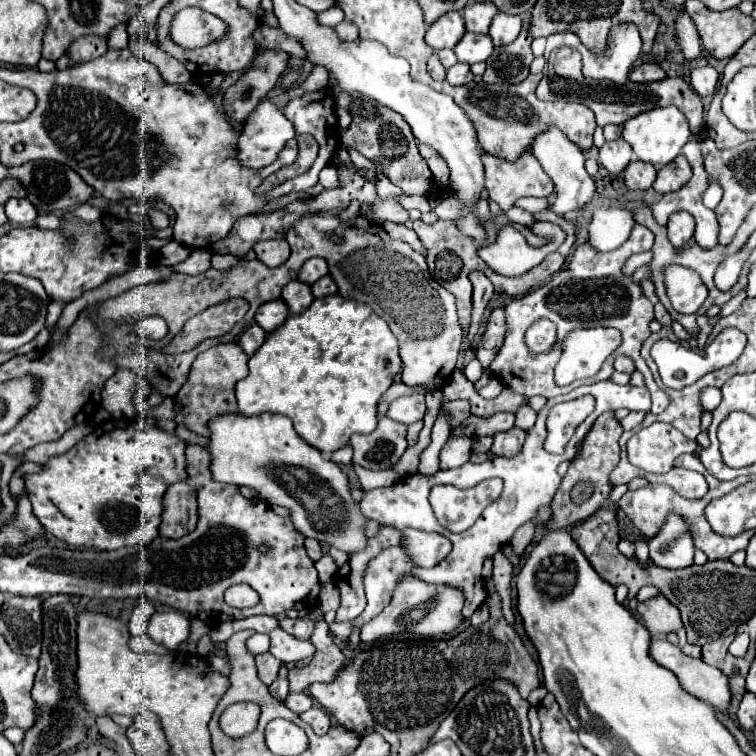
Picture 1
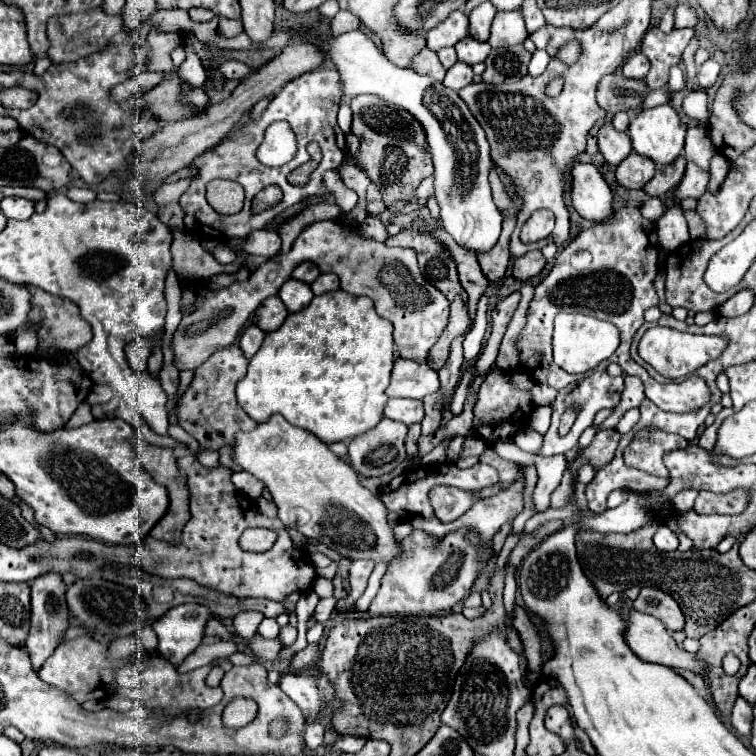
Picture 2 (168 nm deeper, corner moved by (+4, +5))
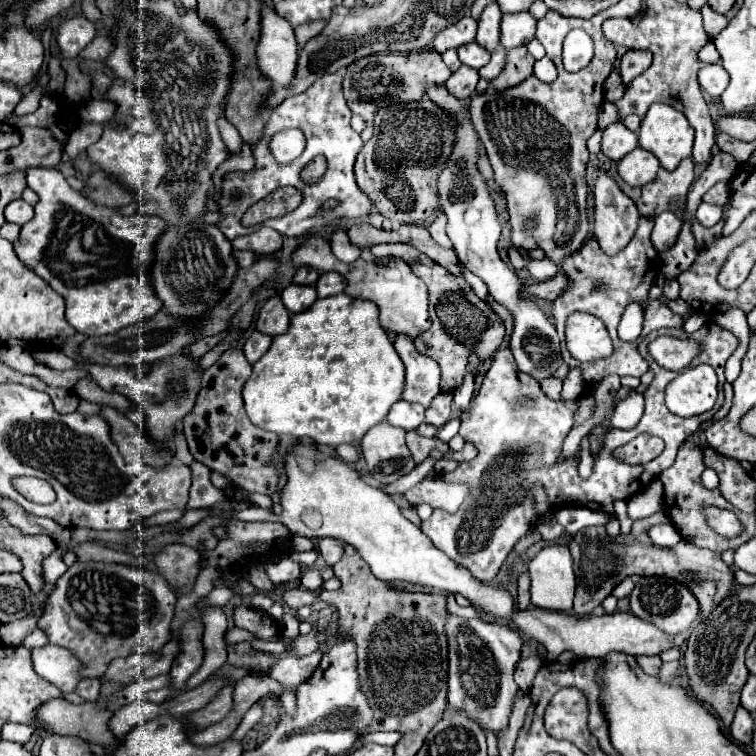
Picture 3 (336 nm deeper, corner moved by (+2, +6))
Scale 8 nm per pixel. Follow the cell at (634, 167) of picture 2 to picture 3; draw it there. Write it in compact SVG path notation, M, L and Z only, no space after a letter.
M637 147L635 151L631 151L629 155L625 155L619 165L617 171L621 175L621 179L631 185L631 187L643 187L647 185L659 171L659 159L651 153L645 151L641 147Z

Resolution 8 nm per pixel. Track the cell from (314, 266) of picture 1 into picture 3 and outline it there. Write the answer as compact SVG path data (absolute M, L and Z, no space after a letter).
M301 267L295 277L293 277L293 283L295 285L315 285L317 283L317 277L319 277L319 271L313 269L313 267Z

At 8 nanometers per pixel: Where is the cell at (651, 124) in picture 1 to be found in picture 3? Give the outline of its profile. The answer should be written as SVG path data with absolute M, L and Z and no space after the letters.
M653 103L645 115L645 119L641 121L641 129L639 129L639 145L647 151L651 151L659 161L661 161L661 167L673 171L679 161L691 157L691 149L693 149L693 137L695 137L695 131L691 129L687 117L673 109L671 105L665 105L665 103Z

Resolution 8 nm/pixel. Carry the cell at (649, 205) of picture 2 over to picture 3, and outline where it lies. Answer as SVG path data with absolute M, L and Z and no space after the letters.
M725 217L717 223L717 225L713 225L711 229L707 229L707 227L701 227L697 221L693 223L693 235L695 235L695 241L697 241L697 245L711 245L715 239L719 239L721 237L721 229L723 229L723 221L725 221Z

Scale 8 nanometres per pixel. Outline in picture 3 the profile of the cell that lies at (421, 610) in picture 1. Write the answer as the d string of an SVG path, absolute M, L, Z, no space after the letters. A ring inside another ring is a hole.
M705 323L699 331L687 335L683 328L669 328L653 331L639 343L639 353L649 361L649 367L655 371L655 379L651 381L649 389L645 391L645 411L639 423L631 429L609 429L607 437L603 439L603 449L599 453L593 453L593 471L587 479L579 477L575 457L563 457L561 447L563 441L573 427L573 415L577 409L577 399L571 401L551 401L547 395L541 391L539 383L535 383L531 377L521 373L513 361L513 353L509 349L501 349L495 353L493 363L483 379L481 389L473 397L471 409L461 415L461 429L459 435L463 441L475 445L477 457L471 461L459 463L459 467L451 473L445 473L443 479L447 481L461 481L471 485L471 493L467 495L467 501L457 509L457 513L447 513L443 509L435 509L433 515L423 521L421 531L433 541L435 547L439 547L443 553L447 553L455 563L469 567L471 573L483 581L489 583L501 569L503 561L507 555L513 551L517 541L535 527L539 521L539 511L535 507L535 483L541 483L549 505L553 511L559 511L567 505L583 505L583 507L595 507L597 511L603 511L607 515L613 515L613 503L617 499L627 501L643 485L649 485L655 477L659 477L661 471L673 465L677 457L679 445L693 435L703 421L711 419L713 413L721 407L723 403L723 393L719 393L717 405L705 413L705 415L695 415L695 417L677 417L669 415L669 409L665 407L665 385L669 371L655 365L655 359L649 355L647 345L659 335L669 335L677 338L693 339L699 341L699 357L695 357L693 365L707 363L711 365L717 375L719 375L719 391L723 389L725 375L723 367L727 357L737 349L739 339L719 327L717 323ZM529 395L535 399L535 407L531 409L515 409L515 397ZM651 431L651 435L657 435L665 441L665 451L655 457L653 461L641 465L641 467L629 467L625 463L617 463L617 459L611 455L613 449L629 443L635 439L639 433Z

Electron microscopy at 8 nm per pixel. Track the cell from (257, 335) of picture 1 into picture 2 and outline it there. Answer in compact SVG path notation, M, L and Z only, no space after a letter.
M249 324L249 326L243 330L243 334L241 334L241 338L239 338L239 346L241 346L245 358L251 358L251 356L261 348L263 338L265 338L265 332L259 330L255 324Z

